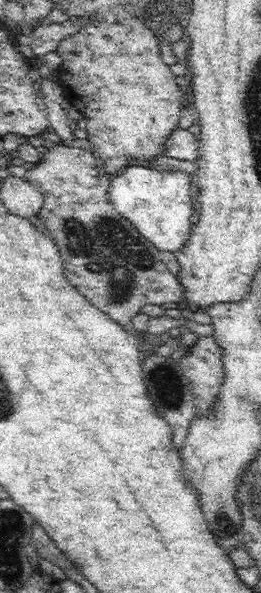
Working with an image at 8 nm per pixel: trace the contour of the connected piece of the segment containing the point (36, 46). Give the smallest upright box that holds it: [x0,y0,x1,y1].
[30,19,86,58]

